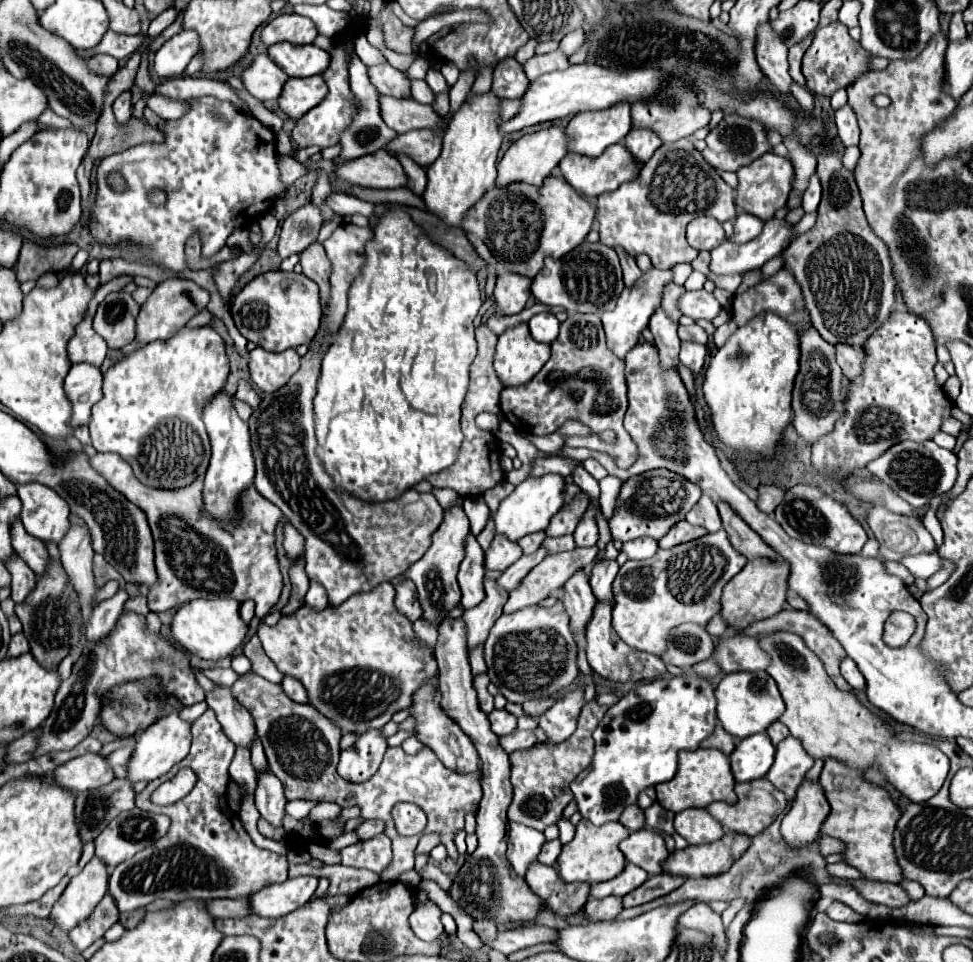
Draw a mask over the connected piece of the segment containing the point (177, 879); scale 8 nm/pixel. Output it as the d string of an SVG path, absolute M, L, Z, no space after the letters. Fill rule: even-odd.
M209 708L203 716L199 716L193 722L191 752L179 764L175 764L167 774L149 782L147 788L141 794L137 794L137 808L167 814L171 818L171 830L165 838L157 840L151 850L143 850L143 852L135 854L131 860L125 860L121 866L115 866L115 870L111 872L109 892L113 894L119 912L143 908L155 898L167 898L171 902L181 902L181 900L187 900L187 898L199 898L199 900L207 900L207 902L215 900L215 898L243 898L243 896L249 898L257 890L263 890L269 884L287 880L287 860L285 860L285 856L279 856L279 854L269 852L269 850L261 850L261 858L259 858L259 848L253 844L249 834L243 830L241 820L229 820L229 810L225 810L225 808L227 808L229 764L231 764L233 754L235 754L233 742L223 734L221 724L217 722L213 710ZM181 768L193 768L195 770L197 782L195 782L193 790L185 798L177 800L175 804L169 804L169 806L153 804L149 796L153 794L155 786L173 778Z

